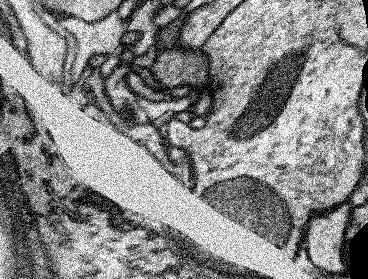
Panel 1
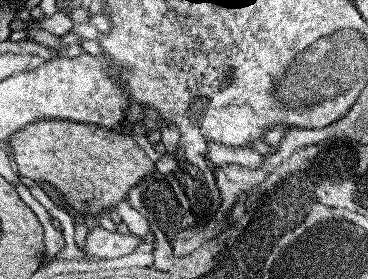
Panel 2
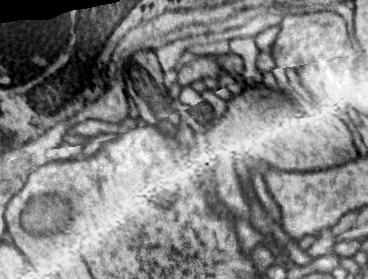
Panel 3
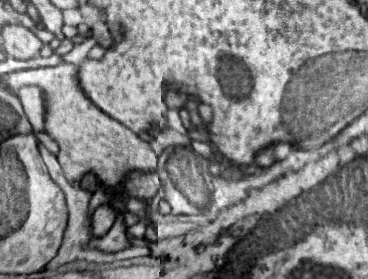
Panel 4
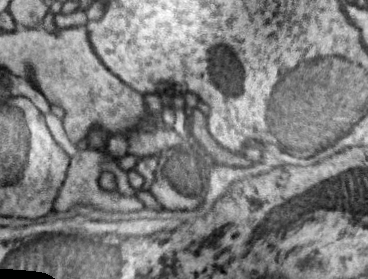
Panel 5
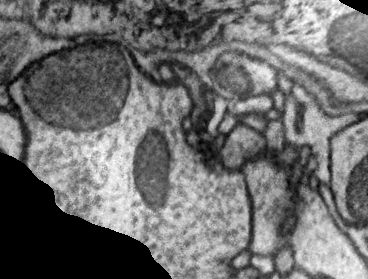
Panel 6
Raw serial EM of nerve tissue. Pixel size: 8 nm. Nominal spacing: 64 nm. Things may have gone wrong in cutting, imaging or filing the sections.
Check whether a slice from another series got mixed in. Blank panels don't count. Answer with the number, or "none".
none

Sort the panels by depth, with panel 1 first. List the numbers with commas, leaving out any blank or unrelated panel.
1, 6, 5, 4, 2, 3

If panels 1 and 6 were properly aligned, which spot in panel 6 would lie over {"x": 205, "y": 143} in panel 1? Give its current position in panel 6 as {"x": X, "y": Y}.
{"x": 163, "y": 114}

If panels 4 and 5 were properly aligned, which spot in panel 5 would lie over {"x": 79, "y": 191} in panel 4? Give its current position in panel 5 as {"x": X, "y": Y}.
{"x": 76, "y": 153}

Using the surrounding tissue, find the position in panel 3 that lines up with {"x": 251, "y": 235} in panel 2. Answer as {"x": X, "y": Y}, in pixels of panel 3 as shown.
{"x": 88, "y": 63}

